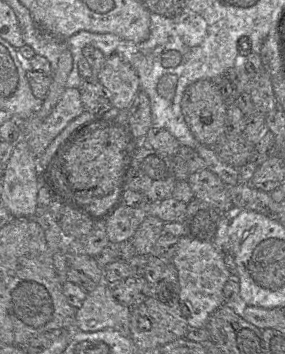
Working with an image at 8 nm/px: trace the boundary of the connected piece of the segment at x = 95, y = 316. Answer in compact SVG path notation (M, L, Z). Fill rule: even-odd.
M106 282L98 283L90 292L74 318L74 328L83 332L113 329L131 337L131 308L119 303Z

